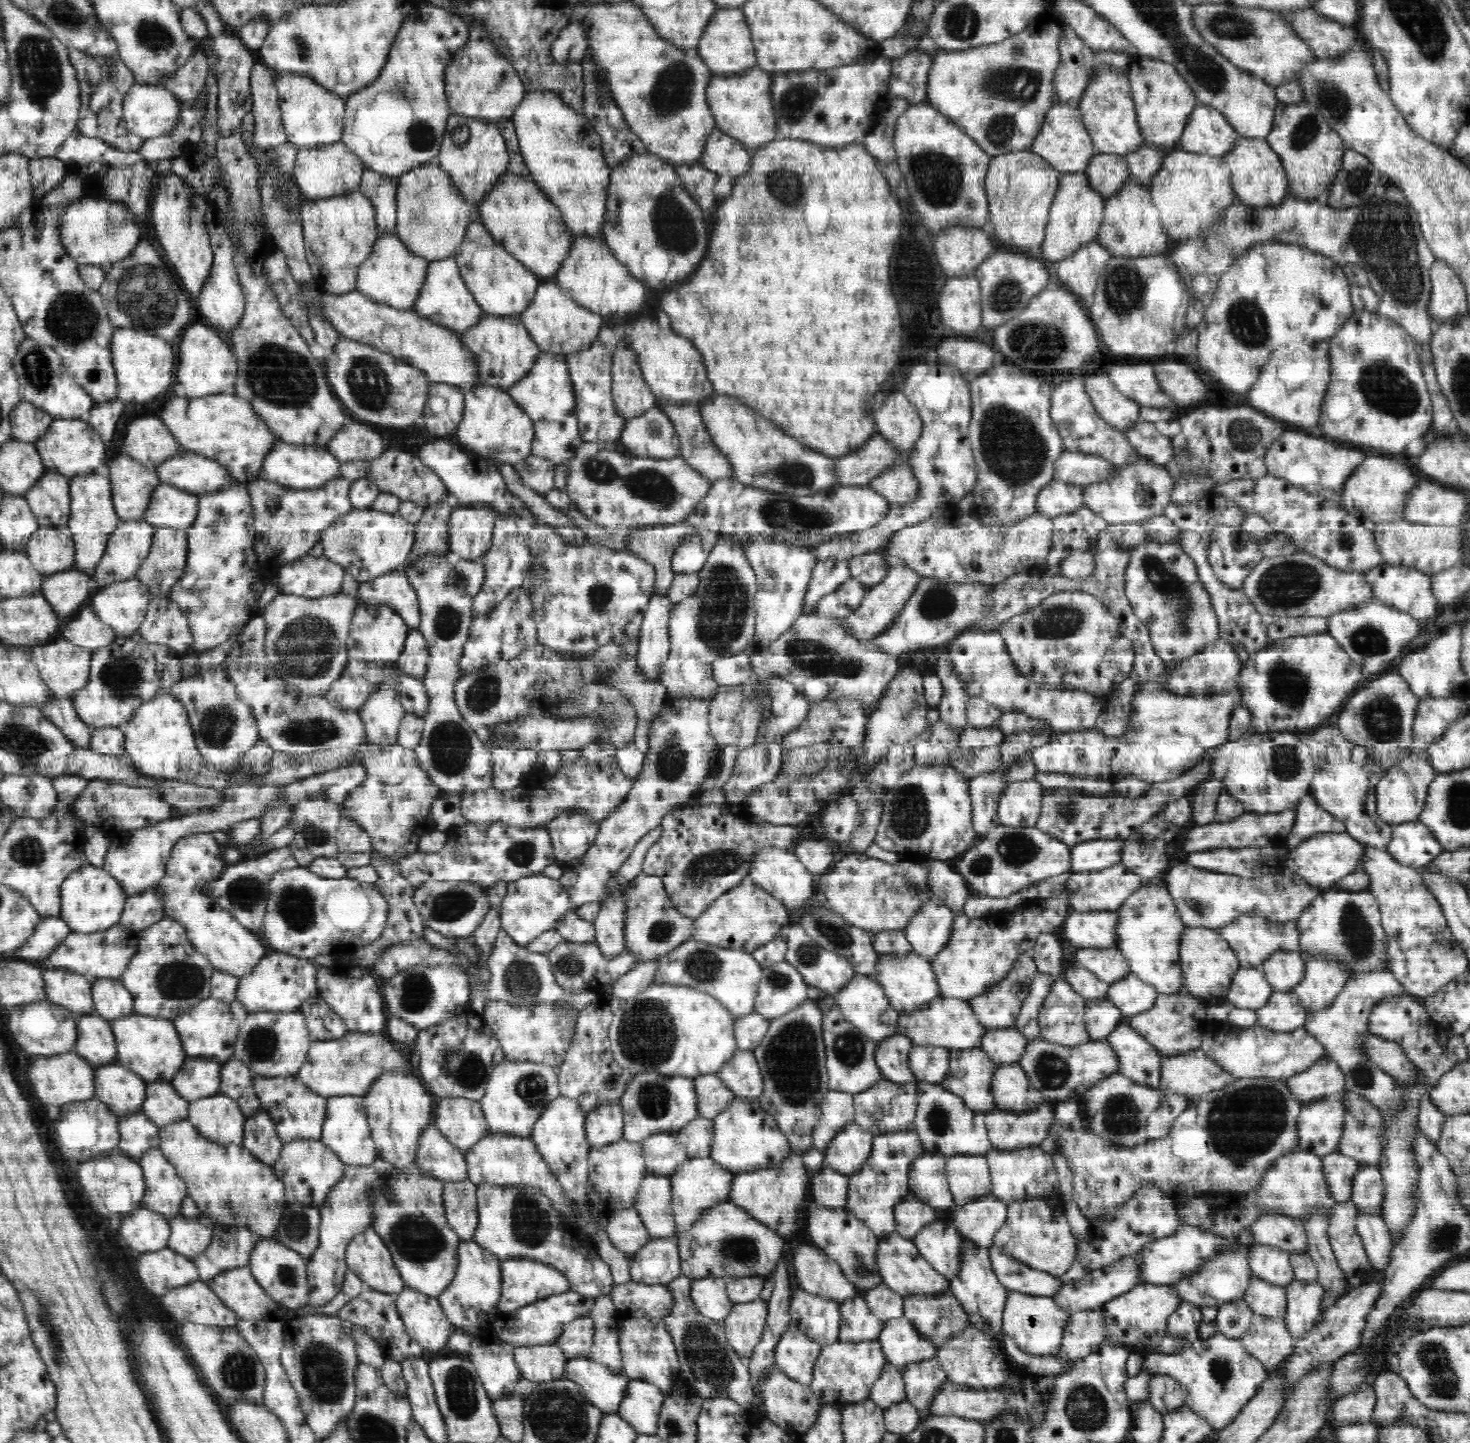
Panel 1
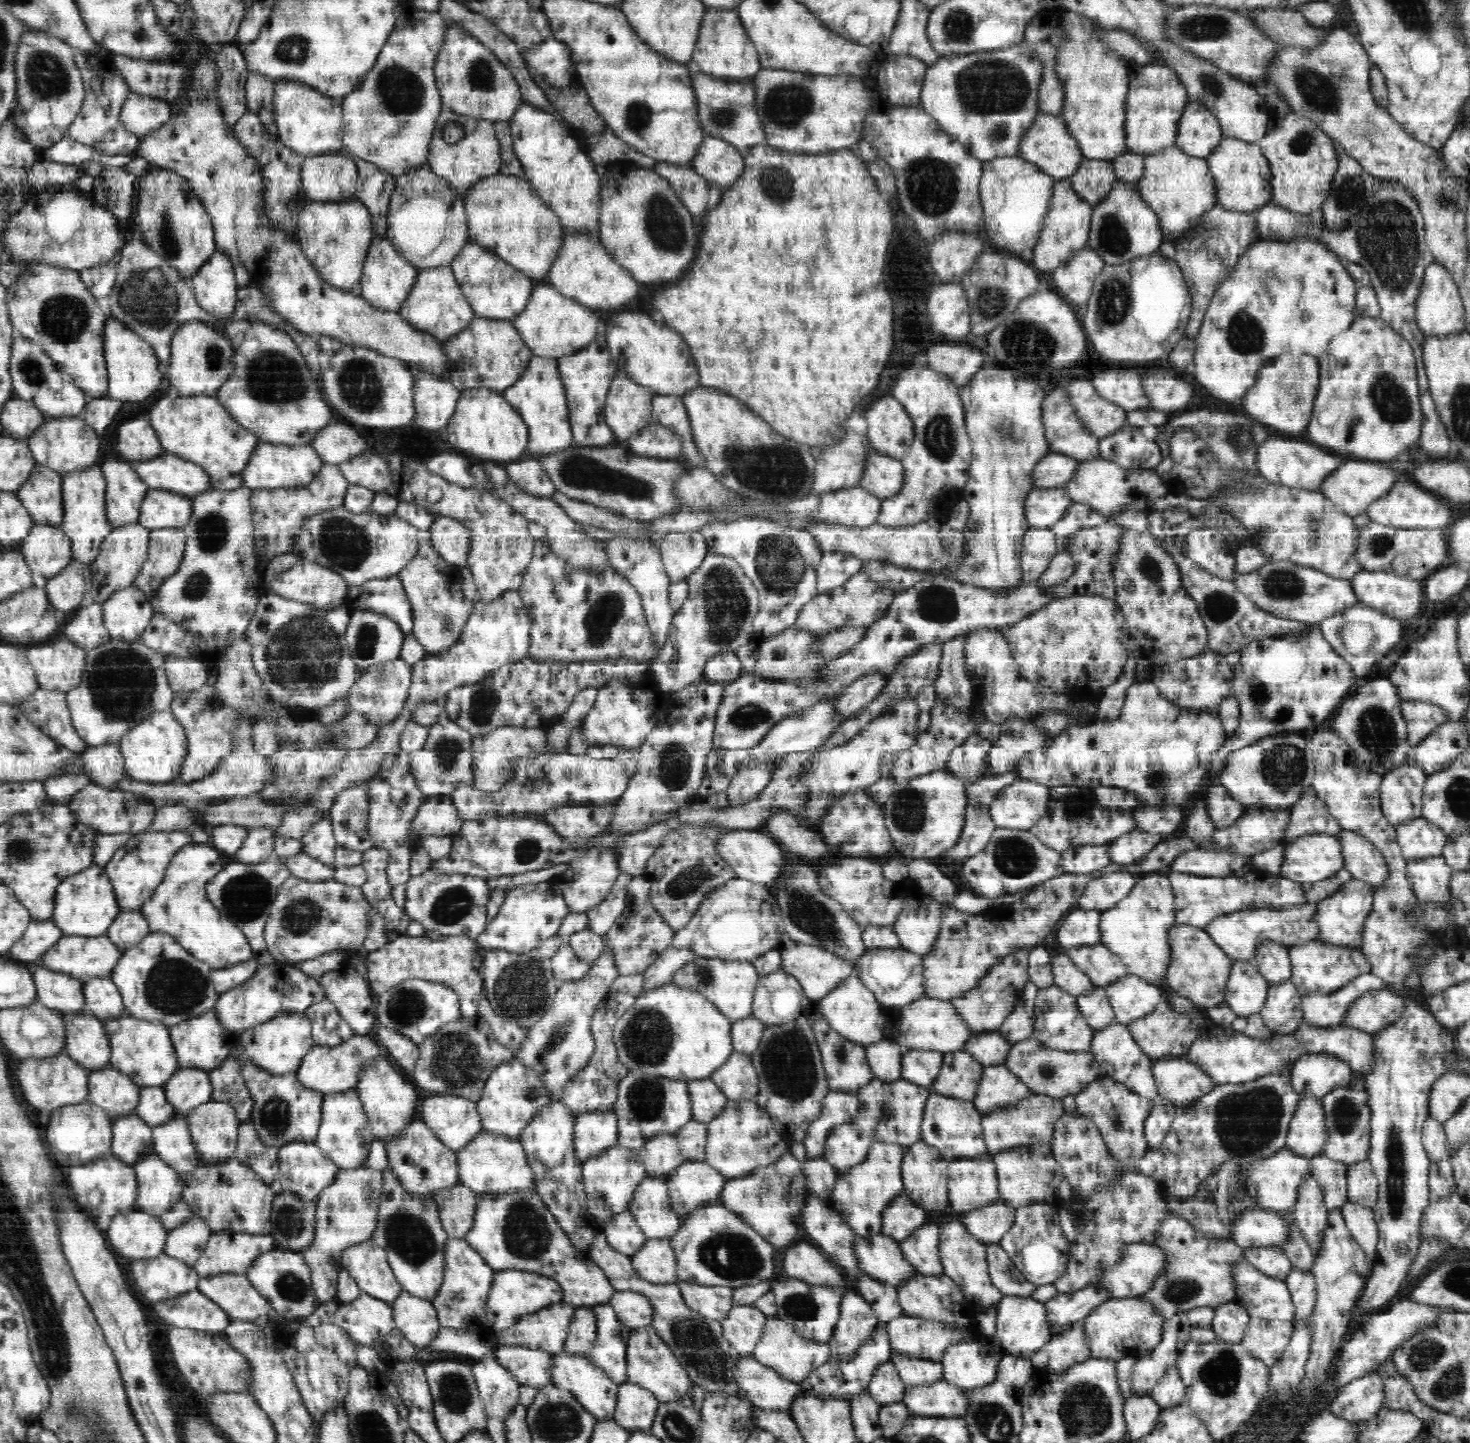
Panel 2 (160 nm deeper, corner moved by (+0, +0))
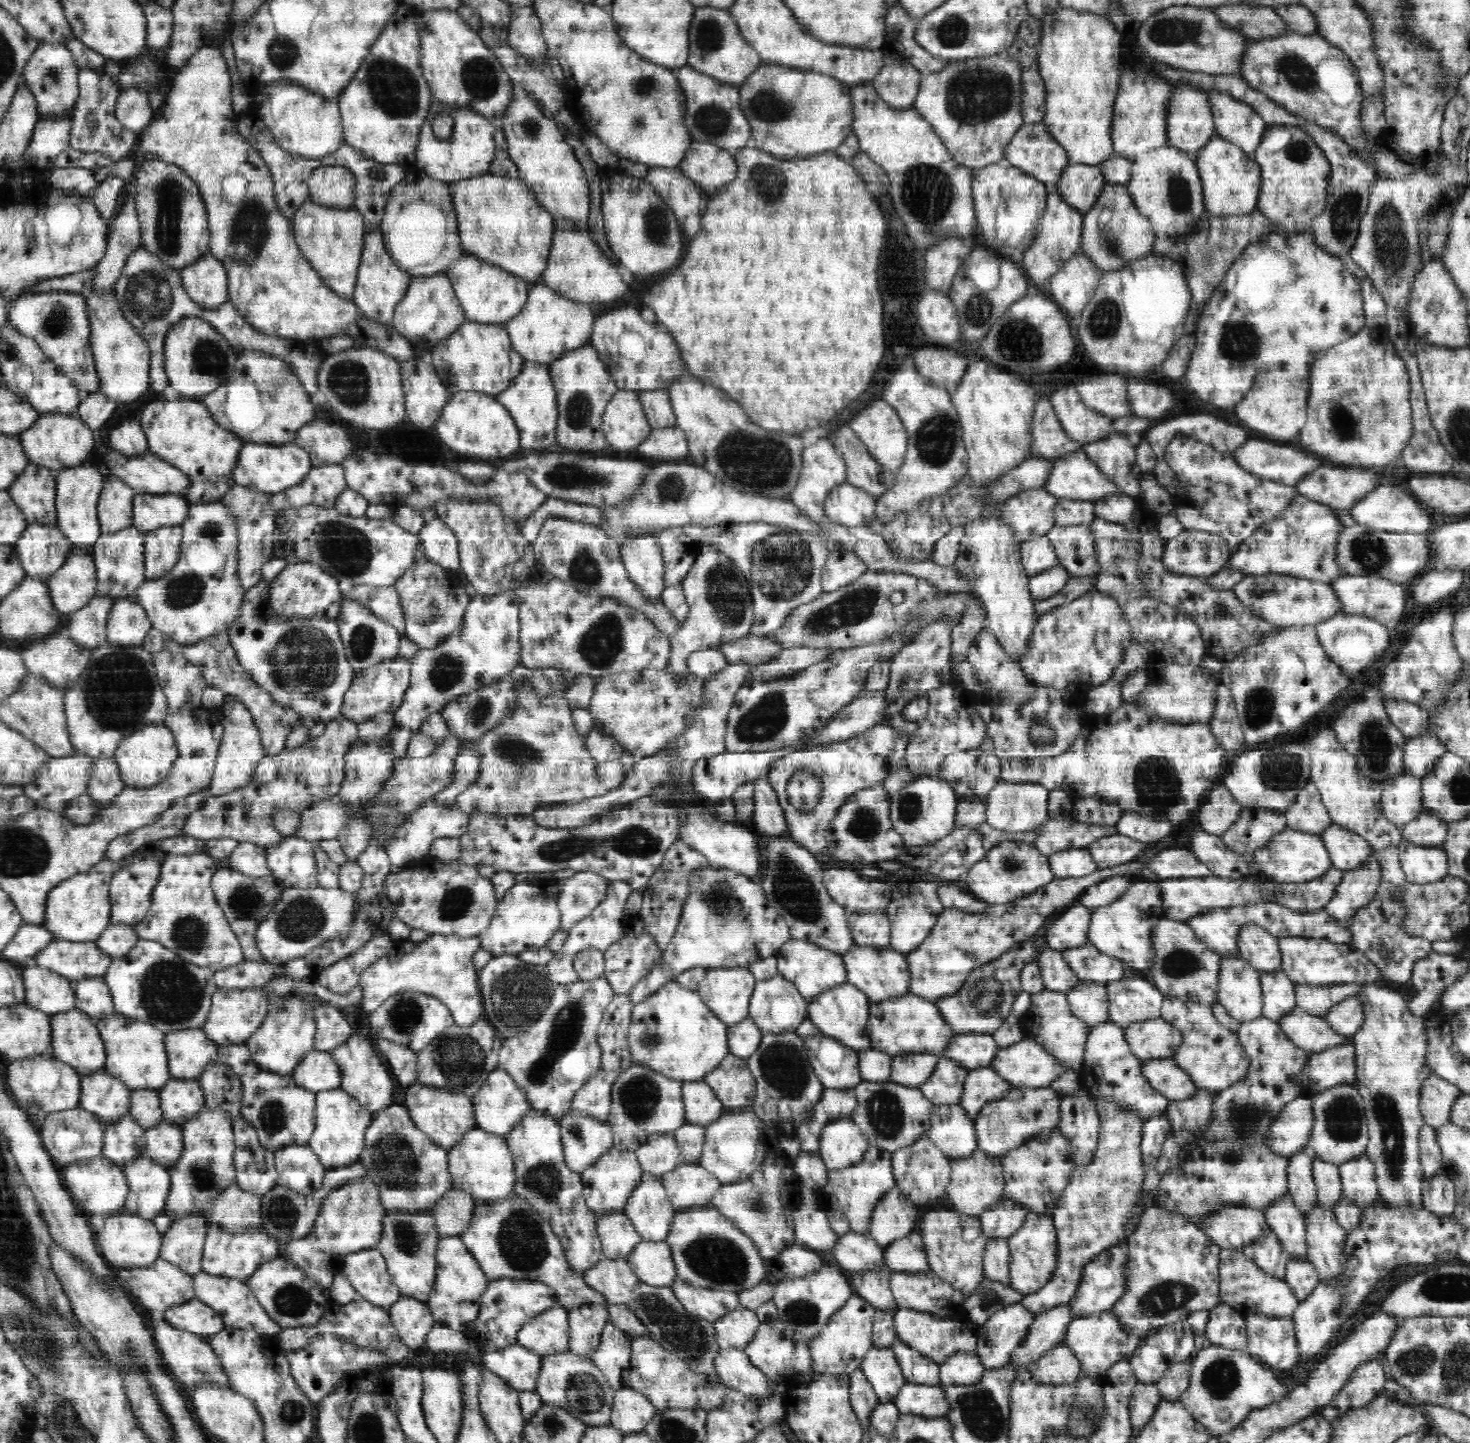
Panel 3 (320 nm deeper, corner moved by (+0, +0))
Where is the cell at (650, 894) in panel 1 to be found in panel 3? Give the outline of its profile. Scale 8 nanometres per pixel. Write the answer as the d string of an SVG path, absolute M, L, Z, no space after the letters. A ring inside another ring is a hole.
M639 915L624 916L622 925L624 925L624 937L610 945L603 952L605 958L605 979L609 981L615 996L629 996L634 984L642 980L662 958L662 952L657 949L653 936L650 936L649 932L645 931L645 924L643 924Z

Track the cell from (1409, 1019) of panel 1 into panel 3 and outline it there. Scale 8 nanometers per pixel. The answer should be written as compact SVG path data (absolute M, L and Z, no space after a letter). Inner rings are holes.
M1354 995L1344 1002L1336 1004L1334 1008L1330 1008L1330 1012L1323 1018L1334 1032L1346 1037L1356 1034L1362 1028L1362 1024L1366 1022L1362 1002L1358 996Z

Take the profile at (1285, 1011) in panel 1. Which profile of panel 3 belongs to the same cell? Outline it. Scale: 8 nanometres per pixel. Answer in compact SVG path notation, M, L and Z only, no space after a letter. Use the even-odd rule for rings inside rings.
M1282 970L1261 972L1263 1017L1274 1022L1282 1020L1297 1007L1295 984Z

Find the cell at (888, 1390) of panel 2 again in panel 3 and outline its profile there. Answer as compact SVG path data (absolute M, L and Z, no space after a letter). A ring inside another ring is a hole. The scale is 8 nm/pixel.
M873 1346L864 1356L861 1369L868 1382L874 1387L880 1403L892 1403L898 1391L907 1383L900 1368L900 1363L898 1363L898 1359L896 1359L896 1355L891 1348Z

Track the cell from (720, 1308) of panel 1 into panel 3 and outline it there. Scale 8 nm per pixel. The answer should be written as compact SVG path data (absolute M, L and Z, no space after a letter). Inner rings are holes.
M679 1279L670 1287L690 1314L710 1322L721 1319L739 1307L739 1295L729 1290L695 1287Z

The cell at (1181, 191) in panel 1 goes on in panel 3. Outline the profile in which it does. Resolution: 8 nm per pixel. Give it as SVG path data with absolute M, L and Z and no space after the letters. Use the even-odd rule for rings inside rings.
M1162 145L1127 157L1133 161L1132 178L1126 184L1136 208L1150 220L1156 237L1193 234L1205 211L1202 178L1194 156Z

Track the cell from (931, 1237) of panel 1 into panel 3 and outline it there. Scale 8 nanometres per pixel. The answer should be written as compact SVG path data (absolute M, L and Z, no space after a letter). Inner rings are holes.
M912 1232L887 1245L885 1266L892 1272L925 1273L930 1271L921 1234Z

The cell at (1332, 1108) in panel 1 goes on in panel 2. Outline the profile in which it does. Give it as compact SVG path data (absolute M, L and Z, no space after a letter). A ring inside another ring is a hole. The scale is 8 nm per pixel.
M1301 1097L1288 1127L1286 1149L1300 1156L1320 1155L1326 1148L1327 1132L1321 1099Z

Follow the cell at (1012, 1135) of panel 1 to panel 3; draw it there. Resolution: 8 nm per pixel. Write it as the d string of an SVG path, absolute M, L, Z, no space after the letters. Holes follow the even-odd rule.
M1015 1087L999 1099L986 1103L973 1120L978 1149L988 1154L1005 1155L1010 1150L1022 1147L1028 1140L1042 1132L1056 1128L1060 1121L1060 1093L1053 1088Z

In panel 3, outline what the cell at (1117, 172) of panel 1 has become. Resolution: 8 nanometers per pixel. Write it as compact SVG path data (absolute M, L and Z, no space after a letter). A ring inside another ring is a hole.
M1069 163L1055 185L1066 204L1085 212L1093 207L1106 182L1099 165Z

